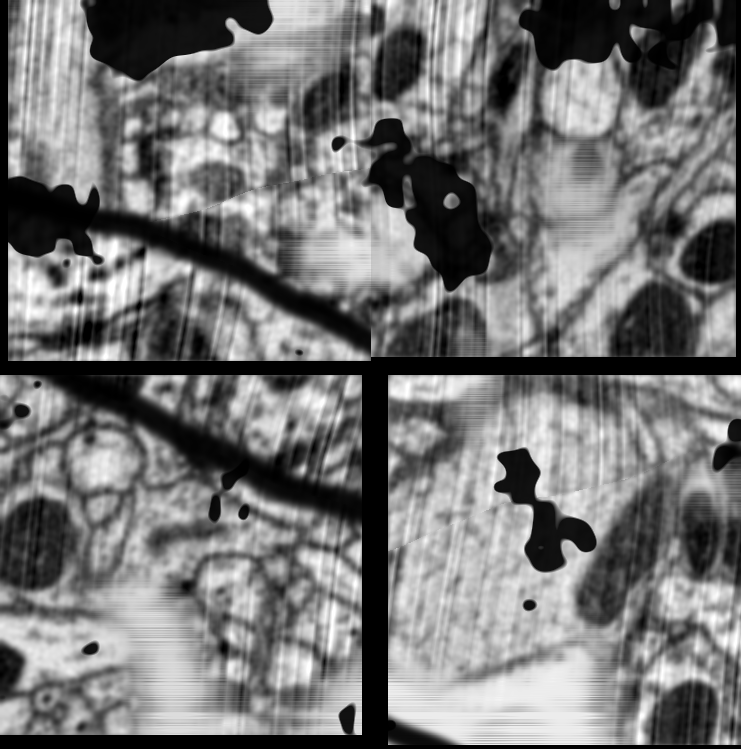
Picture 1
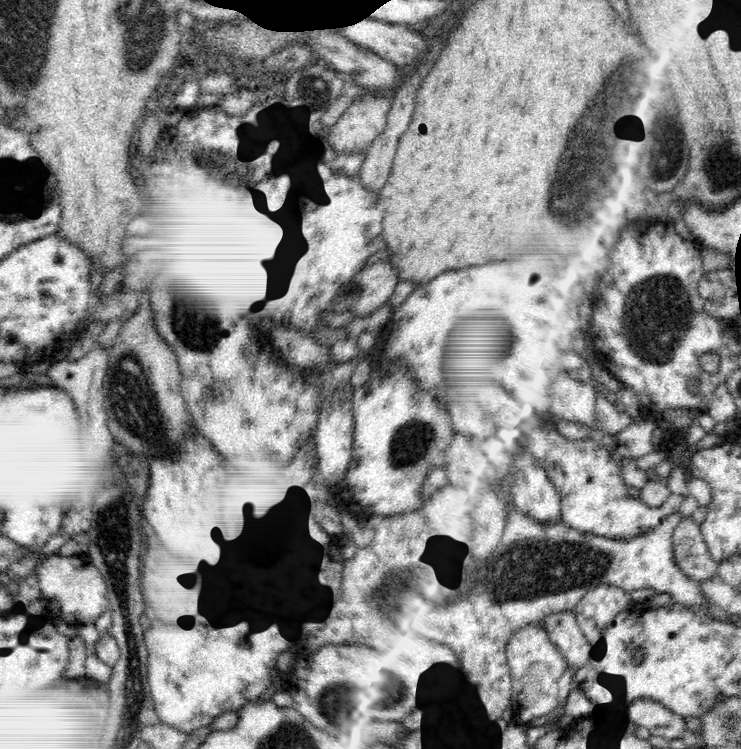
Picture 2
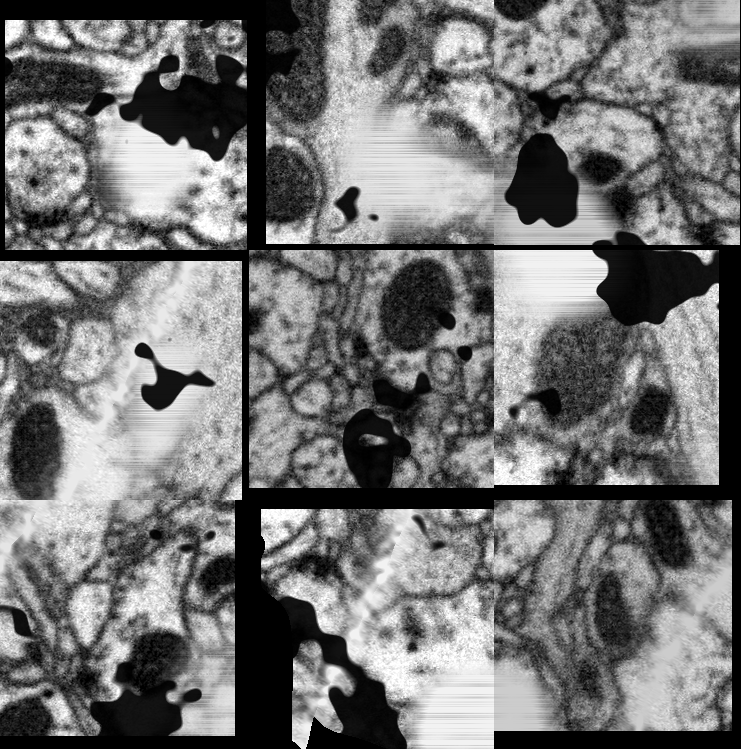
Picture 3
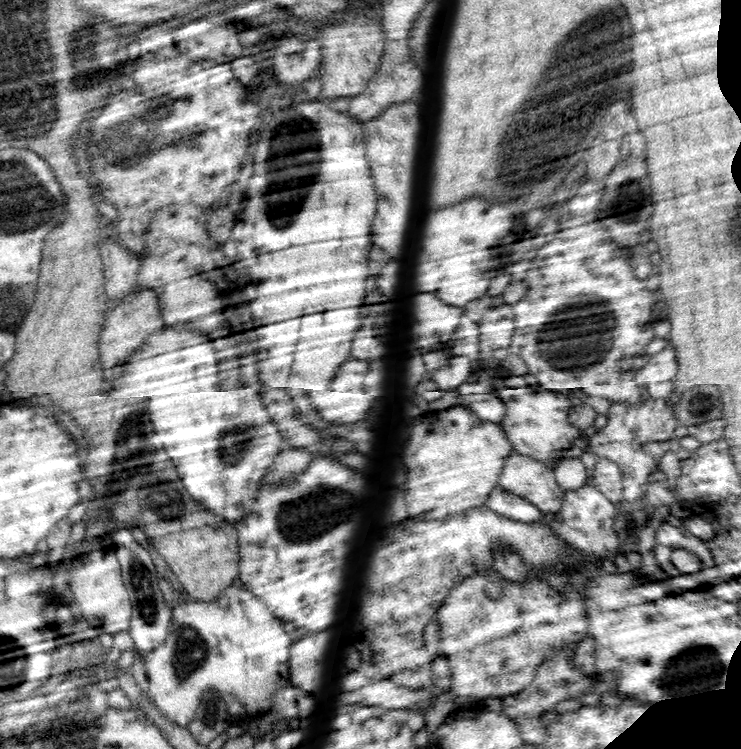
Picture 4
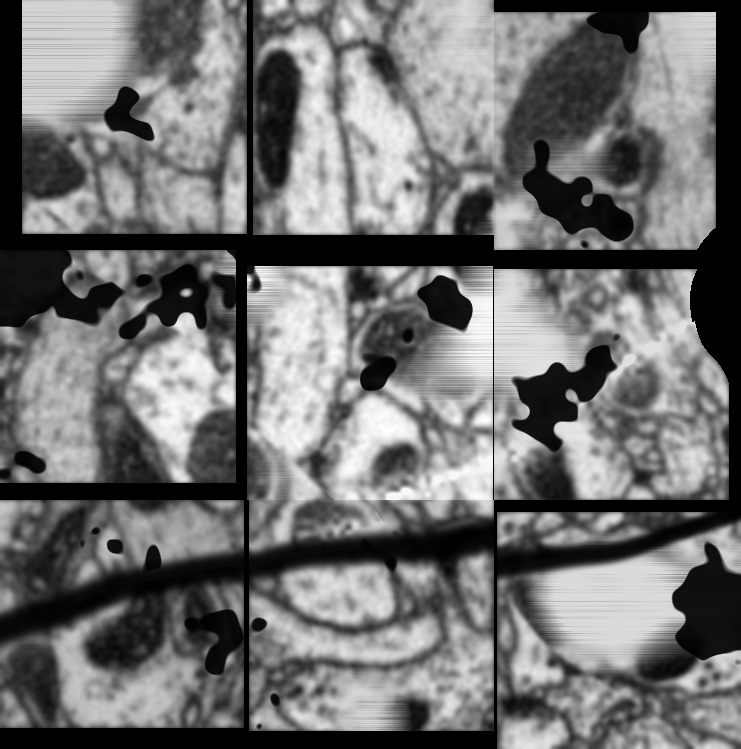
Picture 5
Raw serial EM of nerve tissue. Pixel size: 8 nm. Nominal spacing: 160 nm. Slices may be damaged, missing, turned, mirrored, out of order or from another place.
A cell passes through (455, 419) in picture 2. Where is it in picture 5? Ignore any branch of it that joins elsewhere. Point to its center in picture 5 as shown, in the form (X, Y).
(402, 393)

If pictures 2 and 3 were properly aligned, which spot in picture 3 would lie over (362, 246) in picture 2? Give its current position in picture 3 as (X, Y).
(109, 494)

